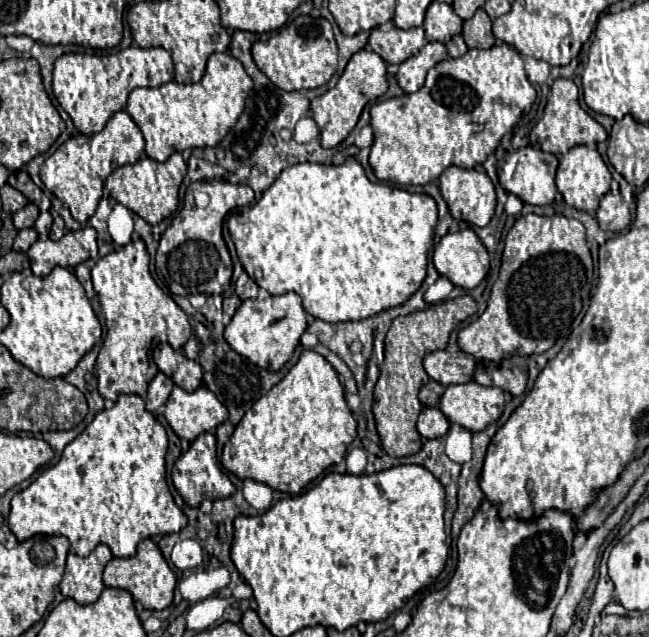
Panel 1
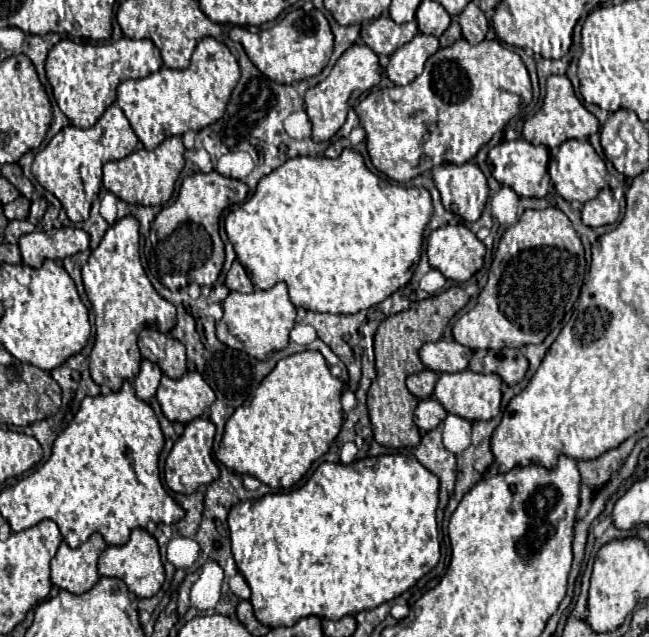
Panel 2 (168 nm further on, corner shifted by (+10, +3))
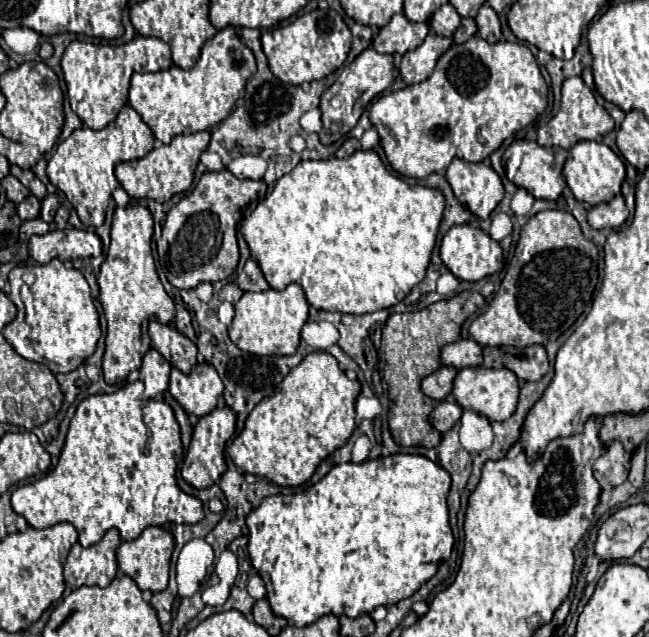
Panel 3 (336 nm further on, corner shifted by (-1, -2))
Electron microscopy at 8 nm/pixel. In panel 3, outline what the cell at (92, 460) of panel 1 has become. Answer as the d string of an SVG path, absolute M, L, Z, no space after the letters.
M134 381L114 393L90 395L78 405L70 421L58 465L42 479L20 485L12 493L12 507L18 515L26 517L28 525L36 529L48 529L62 521L72 523L78 531L78 541L84 547L98 543L112 527L120 531L124 541L132 541L146 527L164 523L198 523L204 519L202 501L184 493L176 483L176 467L180 457L180 425L172 407L164 401L146 399L144 383Z

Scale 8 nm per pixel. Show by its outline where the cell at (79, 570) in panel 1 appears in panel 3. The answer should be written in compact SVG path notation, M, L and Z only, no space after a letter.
M116 529L106 531L100 543L82 547L76 543L70 549L70 555L64 565L64 581L68 587L82 587L82 585L98 585L108 587L110 581L118 573L116 549L120 547L122 539Z

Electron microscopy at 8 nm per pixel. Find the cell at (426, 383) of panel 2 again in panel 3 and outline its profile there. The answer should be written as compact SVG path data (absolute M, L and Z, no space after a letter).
M442 365L438 371L430 373L424 381L422 381L422 391L436 399L436 401L442 401L446 399L450 393L452 393L452 383L454 383L454 377L456 377L456 369L454 367L446 367Z

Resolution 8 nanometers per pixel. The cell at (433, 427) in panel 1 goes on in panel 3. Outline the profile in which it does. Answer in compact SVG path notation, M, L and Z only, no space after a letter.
M444 399L444 401L438 401L438 405L430 413L430 423L436 431L446 433L460 417L462 417L462 407L452 399Z

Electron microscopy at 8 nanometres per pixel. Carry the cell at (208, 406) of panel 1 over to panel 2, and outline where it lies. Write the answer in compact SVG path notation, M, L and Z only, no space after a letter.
M191 370L179 380L163 376L157 388L157 400L169 422L189 424L207 414L209 406L215 402L215 394L201 374Z

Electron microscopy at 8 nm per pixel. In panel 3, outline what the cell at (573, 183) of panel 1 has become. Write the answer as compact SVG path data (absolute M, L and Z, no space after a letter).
M580 141L570 149L570 157L566 159L562 173L574 197L594 207L620 195L620 185L626 177L626 165L608 145L598 141Z

